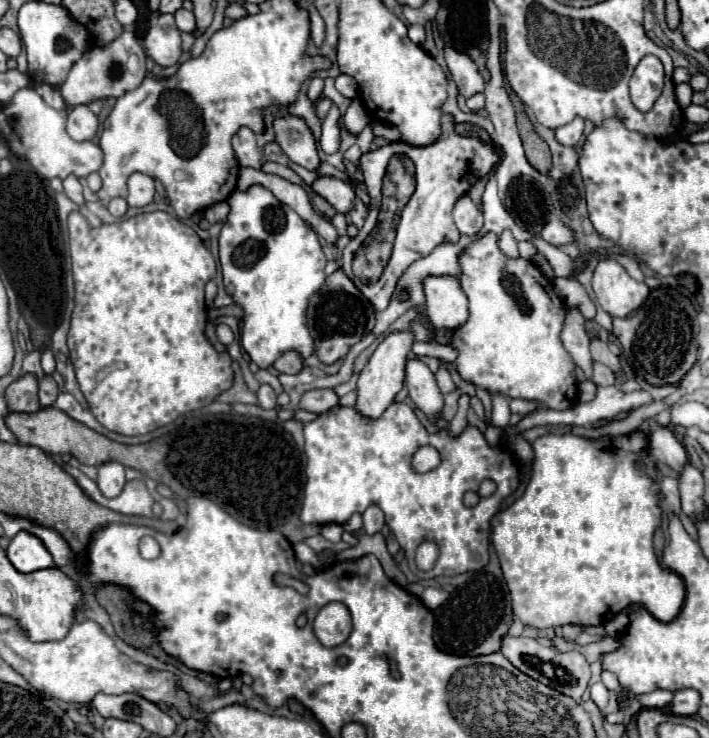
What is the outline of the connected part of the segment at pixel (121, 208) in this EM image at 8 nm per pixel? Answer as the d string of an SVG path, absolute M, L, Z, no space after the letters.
M113 198L109 204L107 204L107 210L113 214L113 216L117 216L117 218L121 218L125 212L127 212L127 202L123 200L123 198Z

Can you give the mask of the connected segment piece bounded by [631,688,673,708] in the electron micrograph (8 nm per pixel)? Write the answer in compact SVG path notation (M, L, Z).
M659 688L659 690L653 690L653 692L645 694L645 696L631 696L631 698L639 698L645 708L665 708L665 706L671 704L673 692Z

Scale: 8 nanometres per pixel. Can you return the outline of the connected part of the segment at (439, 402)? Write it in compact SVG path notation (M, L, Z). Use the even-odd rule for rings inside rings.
M419 358L407 362L407 388L415 406L423 410L431 422L437 422L441 418L445 400L433 372Z

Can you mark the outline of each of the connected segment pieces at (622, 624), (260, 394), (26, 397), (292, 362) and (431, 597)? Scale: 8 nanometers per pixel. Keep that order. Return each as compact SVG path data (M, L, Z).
M625 612L617 614L613 620L609 620L609 622L605 624L605 636L619 636L619 634L627 628L627 624L629 624L627 614L625 614Z
M263 384L263 386L257 390L257 398L259 398L259 406L261 406L261 408L275 408L275 406L277 406L277 402L275 402L277 394L275 394L273 388L267 386L267 384Z
M33 374L21 376L7 388L7 404L13 412L37 412L39 398L37 398L37 378Z
M287 350L275 360L273 368L277 372L283 372L283 374L299 374L303 368L303 356L295 350Z
M425 588L425 592L421 594L421 602L431 610L444 604L448 598L449 594L441 588Z

